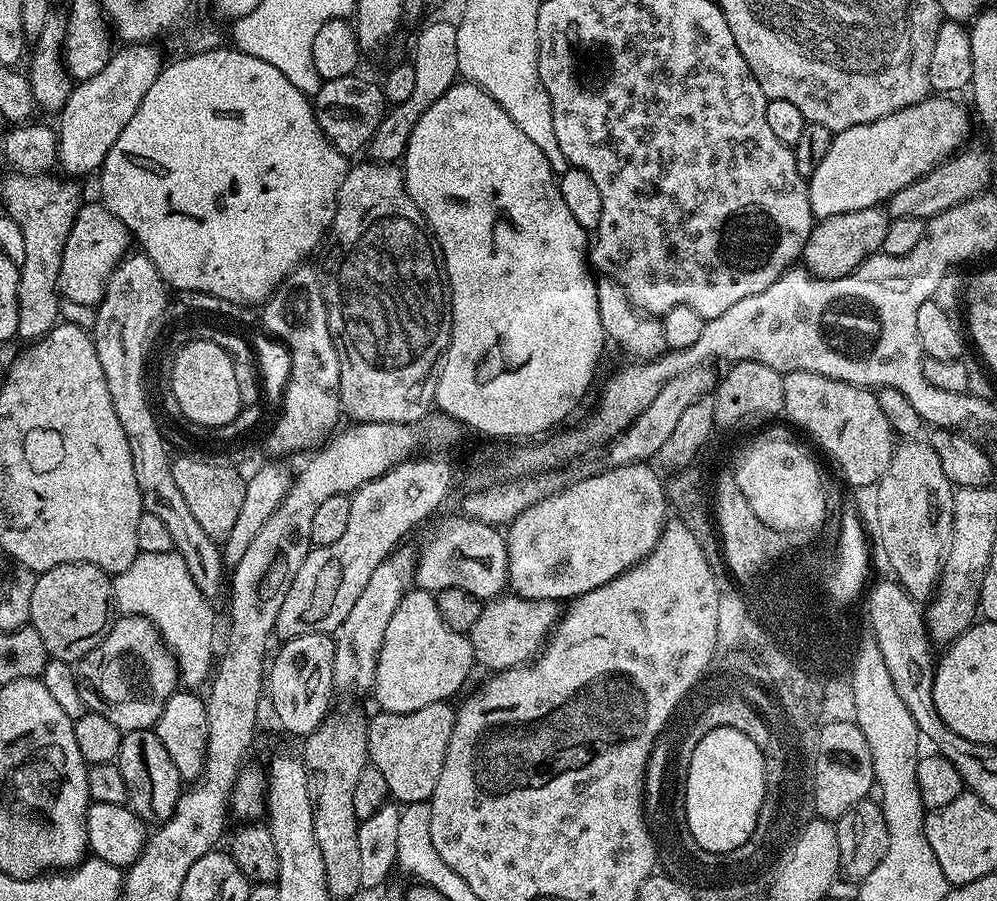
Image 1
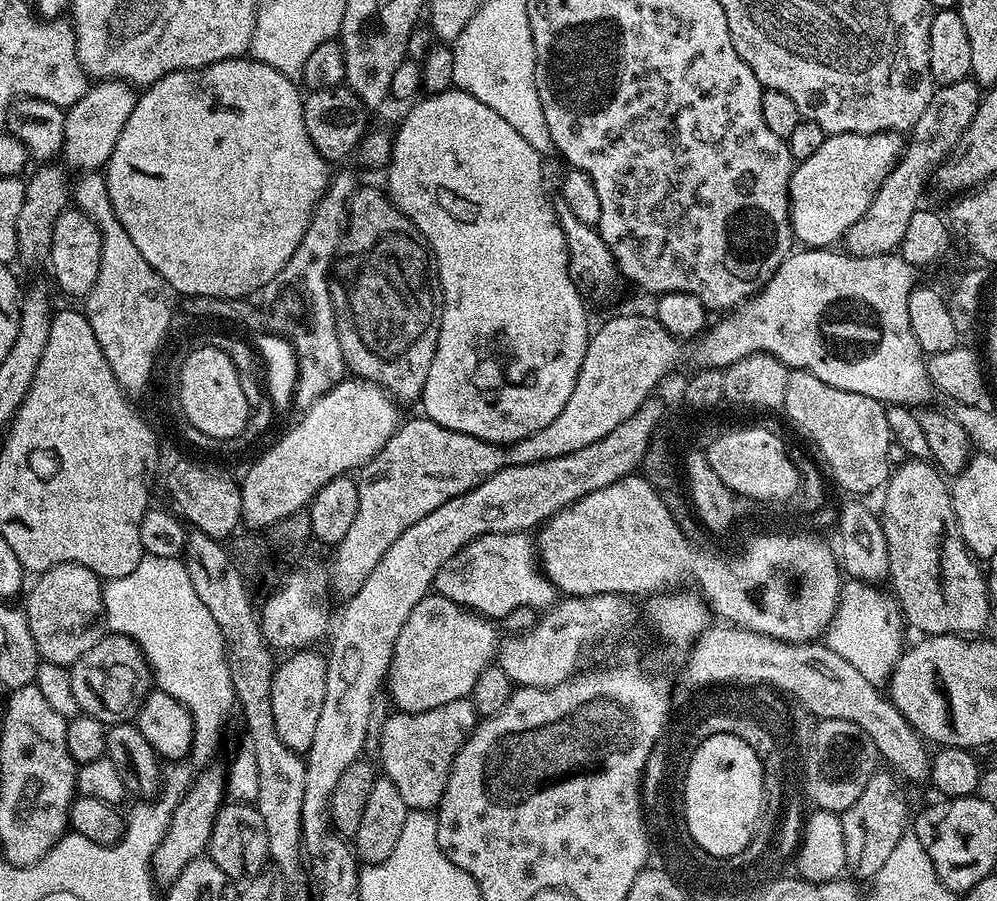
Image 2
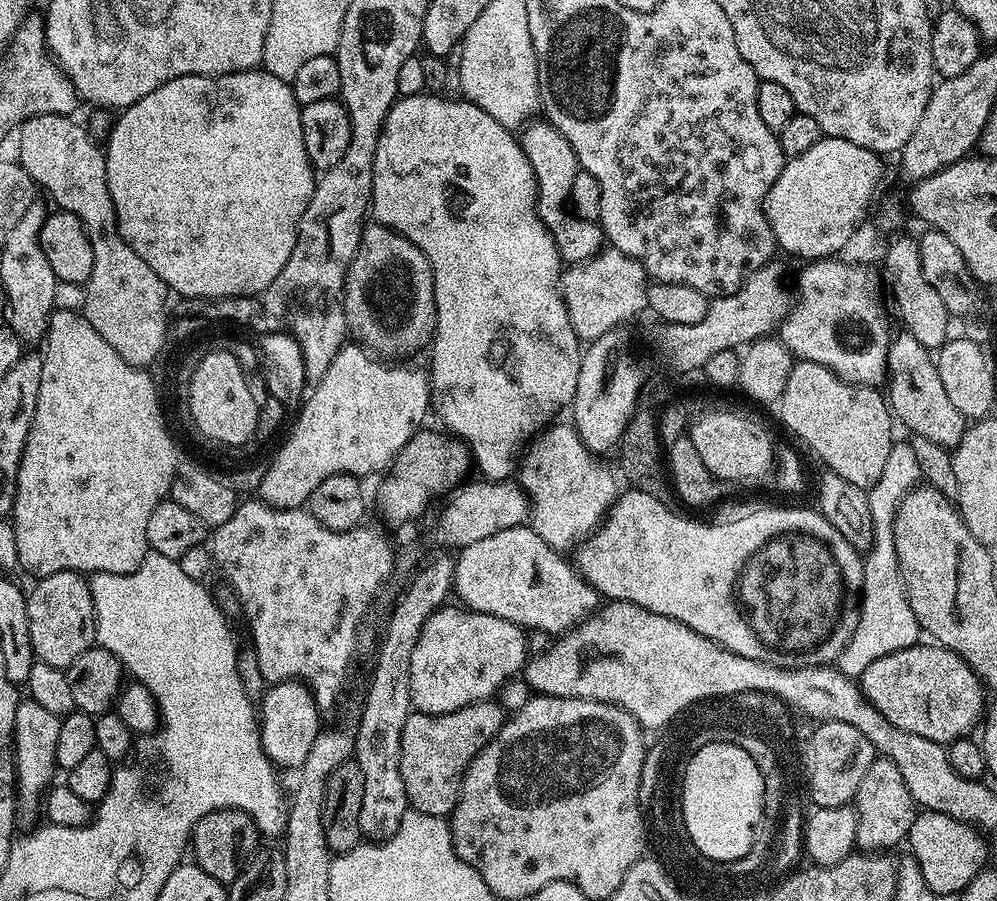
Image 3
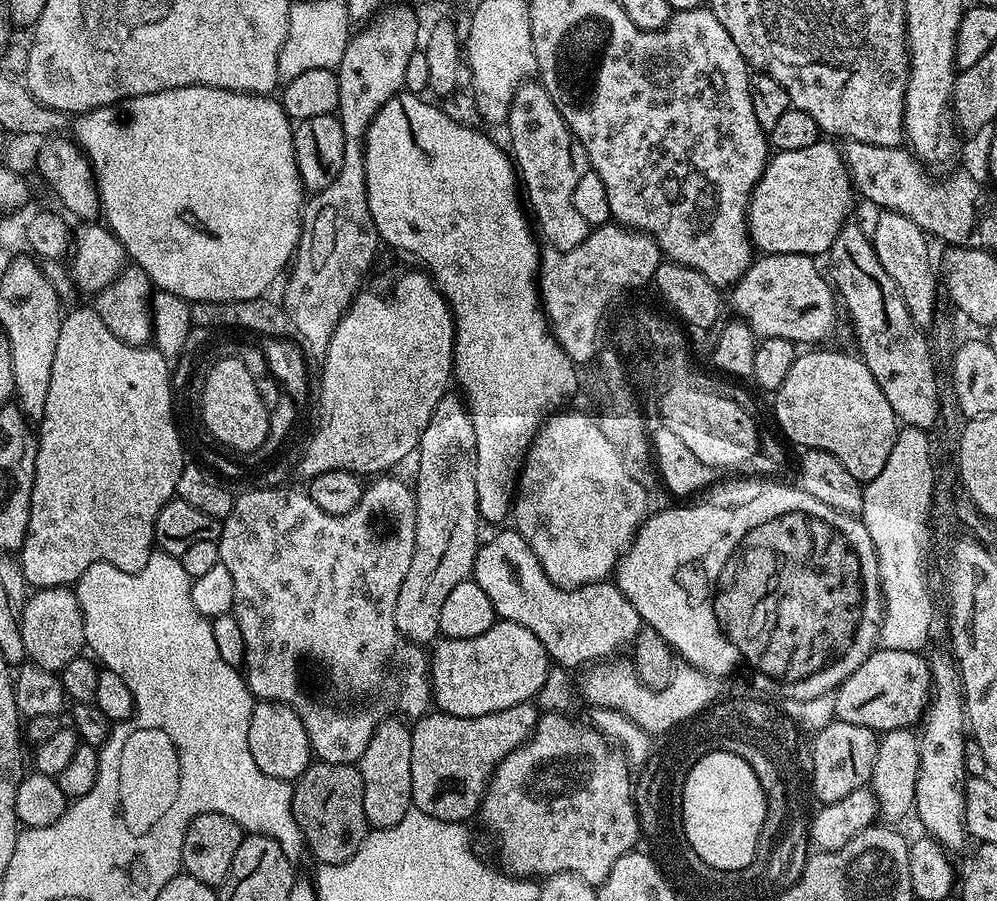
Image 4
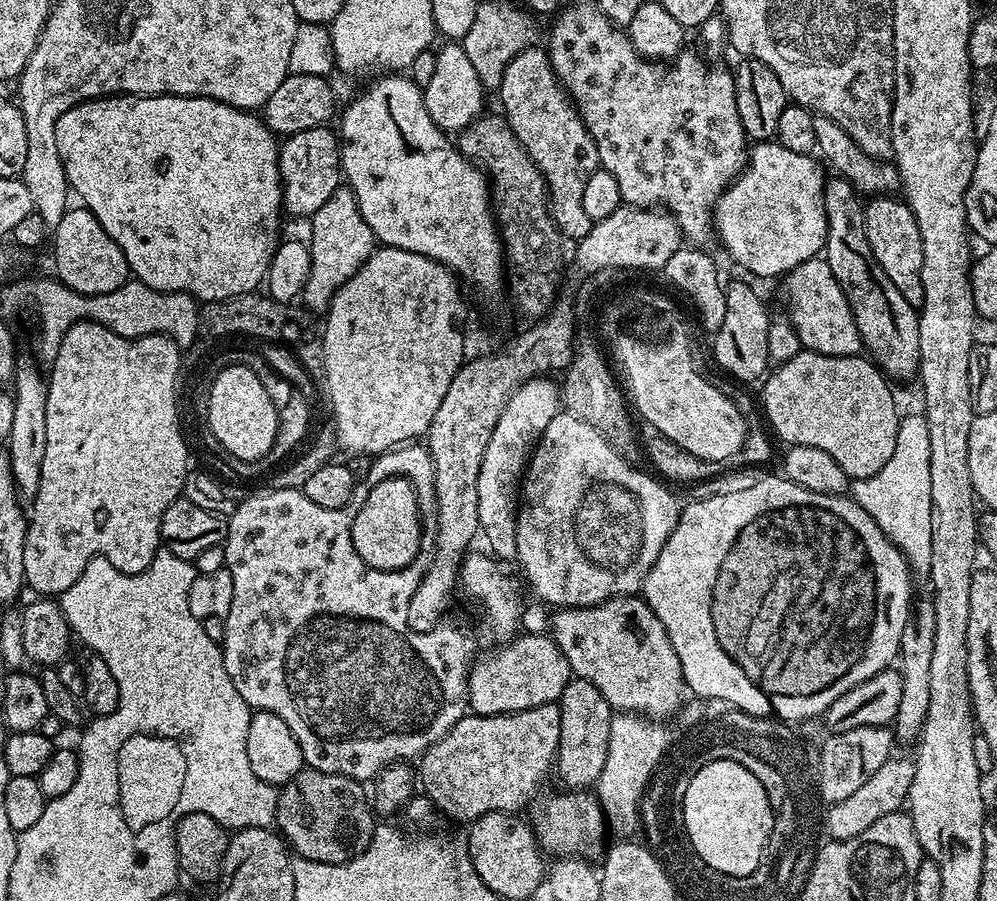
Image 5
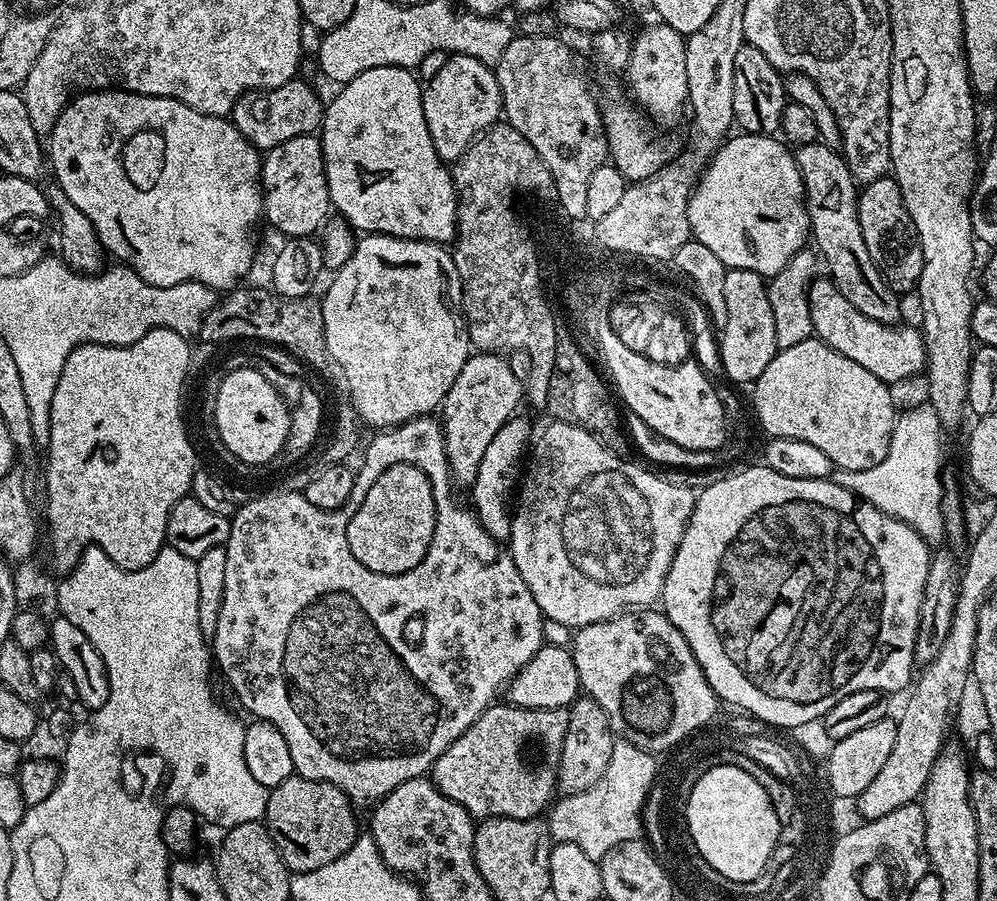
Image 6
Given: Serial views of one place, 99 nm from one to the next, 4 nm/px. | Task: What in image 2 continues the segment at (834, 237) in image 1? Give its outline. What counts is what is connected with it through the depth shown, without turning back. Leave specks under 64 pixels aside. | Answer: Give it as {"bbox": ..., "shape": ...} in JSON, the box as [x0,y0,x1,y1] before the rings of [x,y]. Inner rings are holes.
{"bbox":[842,78,981,256],"shape":[[[969,78],[962,82],[945,84],[937,87],[930,98],[930,106],[922,110],[922,118],[907,133],[900,161],[882,182],[880,189],[874,194],[866,214],[850,226],[850,230],[842,241],[847,255],[850,256],[887,256],[899,249],[902,238],[906,236],[906,225],[910,218],[921,207],[920,195],[924,192],[924,183],[929,183],[936,167],[948,157],[950,150],[966,134],[966,126],[974,122],[974,114],[980,105],[981,85]]]}

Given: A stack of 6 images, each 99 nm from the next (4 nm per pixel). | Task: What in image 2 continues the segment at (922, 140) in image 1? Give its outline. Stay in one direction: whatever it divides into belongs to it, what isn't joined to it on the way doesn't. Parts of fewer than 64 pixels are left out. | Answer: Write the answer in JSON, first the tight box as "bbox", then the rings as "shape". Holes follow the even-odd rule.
{"bbox":[788,132,902,248],"shape":[[[879,132],[878,134],[838,134],[837,136],[825,135],[821,148],[819,148],[815,154],[810,154],[810,158],[799,161],[799,163],[792,169],[792,177],[788,183],[788,209],[790,210],[790,222],[792,223],[793,237],[795,237],[795,239],[805,248],[832,248],[833,246],[839,245],[850,230],[850,226],[854,226],[854,222],[858,222],[858,218],[862,218],[862,214],[866,214],[866,210],[870,206],[874,194],[880,189],[882,182],[890,174],[890,170],[895,168],[896,163],[900,161],[901,151],[902,136],[899,132]]]}

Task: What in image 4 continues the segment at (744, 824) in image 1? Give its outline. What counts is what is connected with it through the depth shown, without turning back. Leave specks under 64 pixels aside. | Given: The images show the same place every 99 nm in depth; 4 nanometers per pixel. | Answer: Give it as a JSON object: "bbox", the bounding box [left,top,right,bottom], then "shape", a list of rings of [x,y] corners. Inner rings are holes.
{"bbox":[684,752,767,871],"shape":[[[707,752],[691,769],[684,783],[684,830],[690,846],[707,866],[730,866],[736,871],[750,867],[755,858],[759,835],[767,818],[766,788],[756,777],[757,769],[735,753]]]}

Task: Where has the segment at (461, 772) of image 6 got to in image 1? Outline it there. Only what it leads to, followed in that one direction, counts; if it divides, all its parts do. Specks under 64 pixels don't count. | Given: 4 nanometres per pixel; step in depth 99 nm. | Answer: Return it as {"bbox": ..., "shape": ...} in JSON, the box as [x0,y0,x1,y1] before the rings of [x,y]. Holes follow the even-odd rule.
{"bbox":[368,702,456,806],"shape":[[[434,702],[430,706],[422,706],[422,710],[410,710],[410,714],[394,714],[393,712],[377,711],[375,715],[376,717],[371,717],[371,719],[368,720],[368,758],[371,767],[381,772],[382,778],[386,778],[389,797],[404,806],[410,803],[431,801],[432,795],[434,794],[434,786],[438,786],[438,778],[442,775],[442,762],[446,762],[446,746],[450,746],[450,734],[454,734],[456,708],[448,702]]]}

